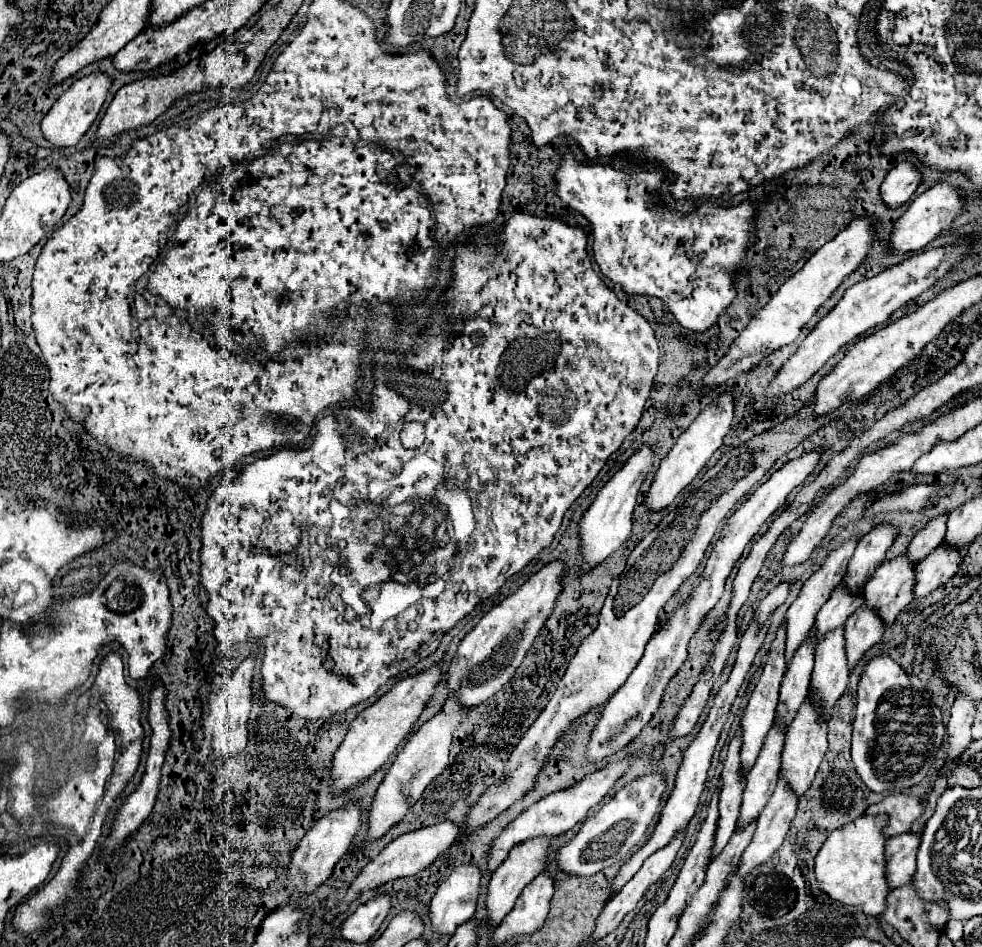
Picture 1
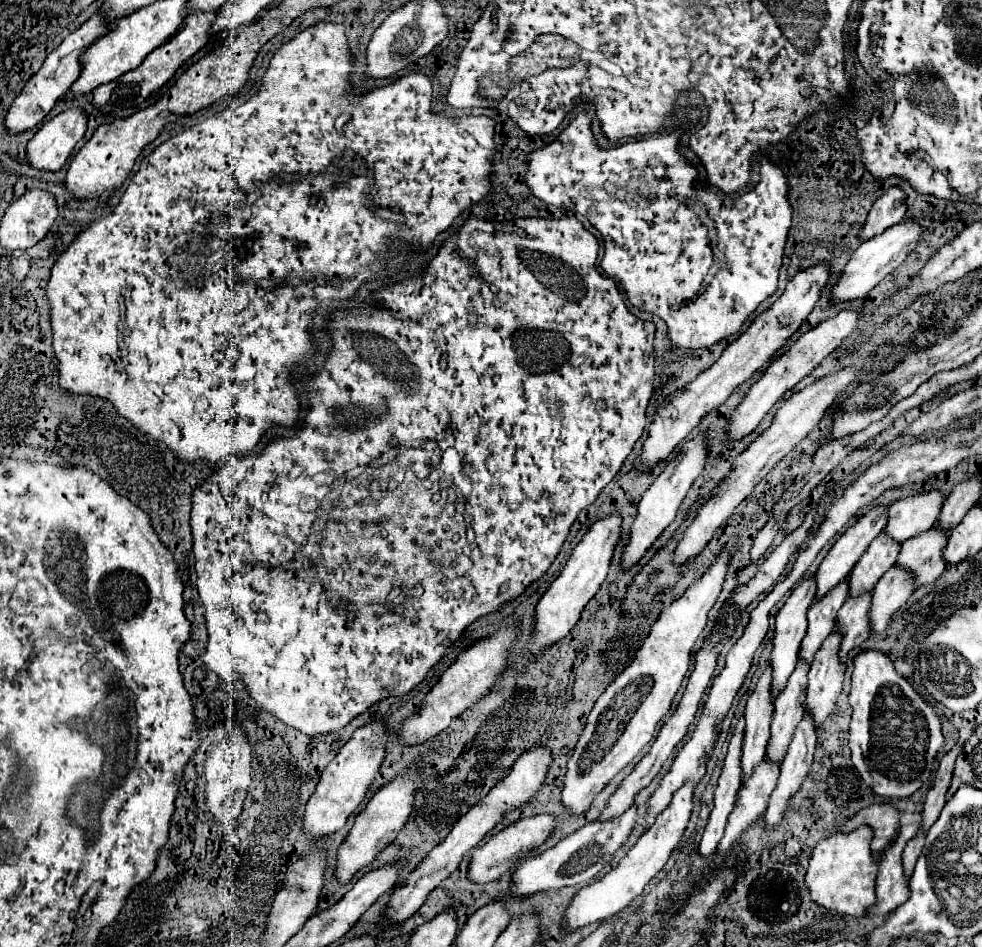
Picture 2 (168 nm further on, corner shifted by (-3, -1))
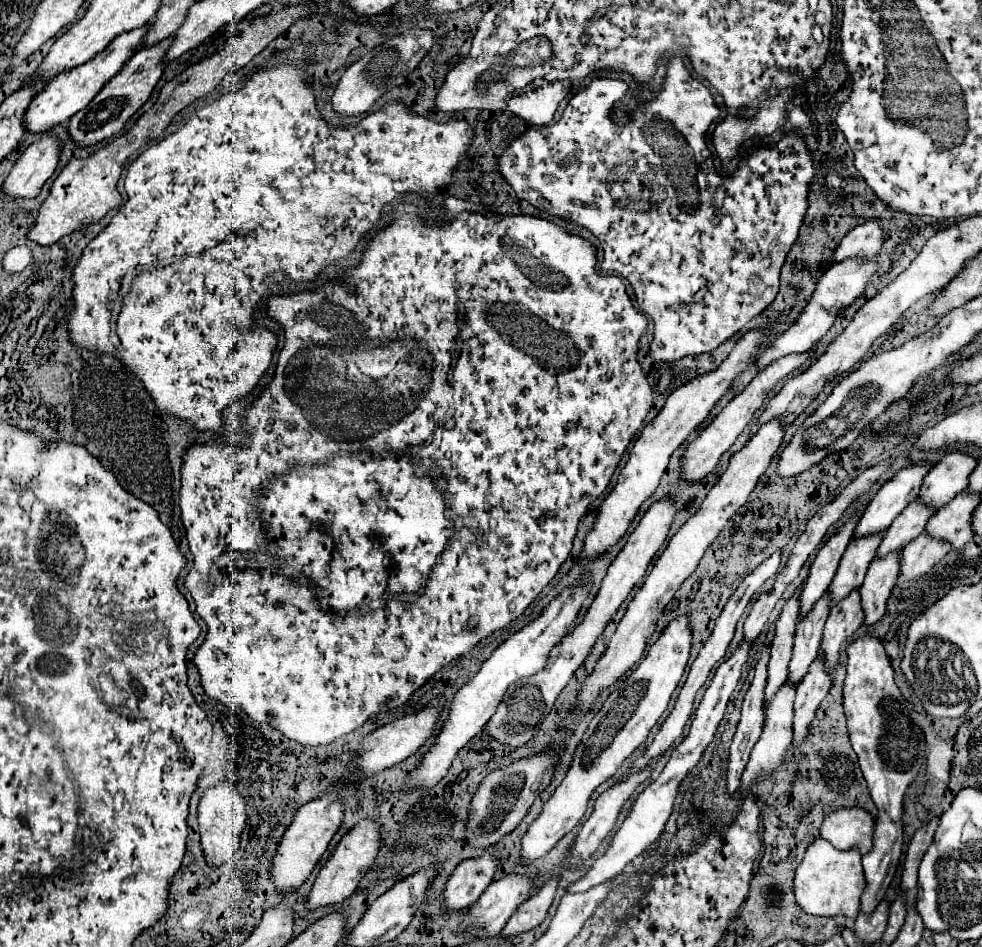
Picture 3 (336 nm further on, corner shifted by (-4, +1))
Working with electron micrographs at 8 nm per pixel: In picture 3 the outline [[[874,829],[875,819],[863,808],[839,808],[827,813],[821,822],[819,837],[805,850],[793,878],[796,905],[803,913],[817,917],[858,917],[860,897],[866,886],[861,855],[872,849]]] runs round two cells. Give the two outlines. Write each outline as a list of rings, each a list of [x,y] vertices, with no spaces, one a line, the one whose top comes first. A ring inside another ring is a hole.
[[[839,808],[828,812],[821,822],[819,837],[837,850],[857,849],[860,855],[870,852],[873,845],[875,819],[863,808]]]
[[[816,838],[805,850],[804,858],[797,866],[793,878],[793,893],[796,905],[803,913],[811,916],[839,915],[855,919],[860,913],[860,897],[866,886],[865,874],[861,863],[860,851],[837,850],[823,838]]]

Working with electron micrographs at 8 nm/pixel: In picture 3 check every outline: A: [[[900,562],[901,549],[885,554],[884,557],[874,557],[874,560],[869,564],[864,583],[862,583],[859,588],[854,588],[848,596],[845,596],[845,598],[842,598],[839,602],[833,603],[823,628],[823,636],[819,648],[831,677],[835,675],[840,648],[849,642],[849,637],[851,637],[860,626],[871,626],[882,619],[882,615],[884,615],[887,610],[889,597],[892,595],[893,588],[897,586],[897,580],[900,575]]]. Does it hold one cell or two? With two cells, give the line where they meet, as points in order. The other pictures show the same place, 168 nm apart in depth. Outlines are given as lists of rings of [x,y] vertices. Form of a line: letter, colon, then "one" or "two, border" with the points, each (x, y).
A: two, border (859, 588), (861, 606), (864, 624)

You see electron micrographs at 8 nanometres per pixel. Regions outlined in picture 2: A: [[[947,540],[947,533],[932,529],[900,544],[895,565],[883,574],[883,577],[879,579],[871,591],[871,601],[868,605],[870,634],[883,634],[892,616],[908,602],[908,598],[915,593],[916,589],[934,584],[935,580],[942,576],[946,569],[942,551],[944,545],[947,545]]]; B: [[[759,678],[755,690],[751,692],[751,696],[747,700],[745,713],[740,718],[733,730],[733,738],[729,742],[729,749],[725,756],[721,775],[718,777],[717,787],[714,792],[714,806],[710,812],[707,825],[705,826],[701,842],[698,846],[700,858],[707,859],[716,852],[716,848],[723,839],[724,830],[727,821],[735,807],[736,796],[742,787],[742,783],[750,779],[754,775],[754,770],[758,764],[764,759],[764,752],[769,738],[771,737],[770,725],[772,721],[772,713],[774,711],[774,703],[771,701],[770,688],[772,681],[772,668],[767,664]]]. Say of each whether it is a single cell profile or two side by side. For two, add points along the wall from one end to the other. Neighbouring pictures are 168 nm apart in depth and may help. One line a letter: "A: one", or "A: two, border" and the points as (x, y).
A: two, border (895, 565), (912, 577), (915, 589)
B: two, border (743, 716), (743, 735), (739, 747), (739, 779), (742, 782)

